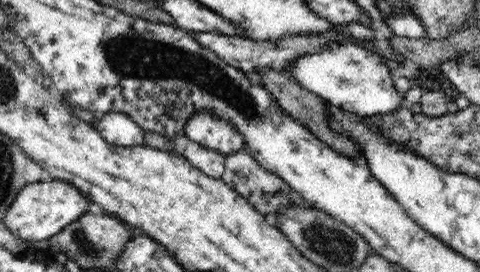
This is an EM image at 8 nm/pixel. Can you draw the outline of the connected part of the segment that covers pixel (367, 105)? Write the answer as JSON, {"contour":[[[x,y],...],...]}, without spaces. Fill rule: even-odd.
{"contour":[[[336,44],[332,46],[332,50],[302,56],[292,64],[287,74],[320,98],[328,99],[330,103],[346,111],[370,117],[390,114],[409,105],[404,93],[396,89],[390,70],[390,65],[377,54],[353,44],[344,44],[344,46]]]}

